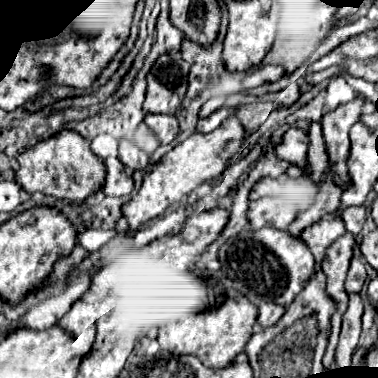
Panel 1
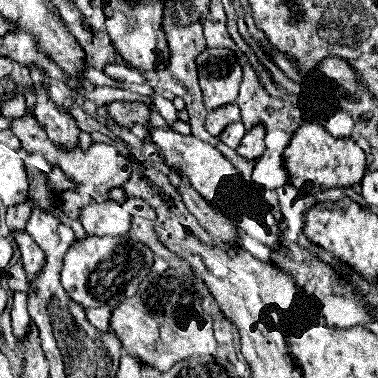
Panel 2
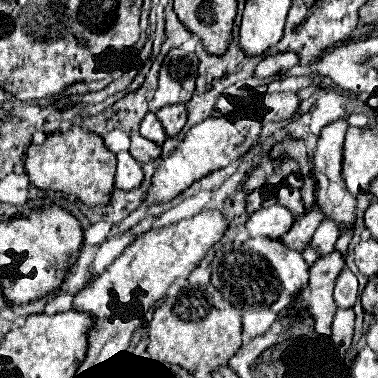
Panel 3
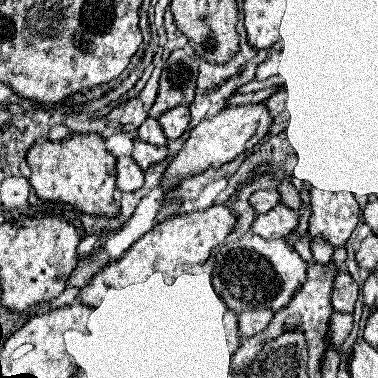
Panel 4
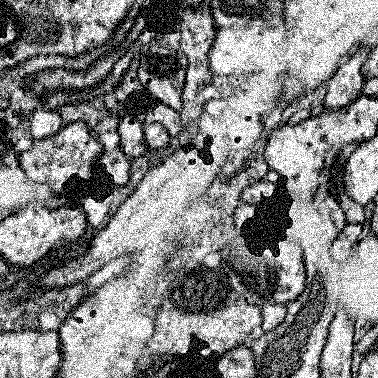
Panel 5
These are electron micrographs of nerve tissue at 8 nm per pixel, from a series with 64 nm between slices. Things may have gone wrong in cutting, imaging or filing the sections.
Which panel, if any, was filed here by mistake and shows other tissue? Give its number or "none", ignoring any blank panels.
none

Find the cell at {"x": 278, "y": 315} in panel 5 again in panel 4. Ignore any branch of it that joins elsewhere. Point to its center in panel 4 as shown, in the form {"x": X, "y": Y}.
{"x": 251, "y": 323}

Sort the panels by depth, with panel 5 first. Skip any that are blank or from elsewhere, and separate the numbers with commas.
5, 2, 1, 3, 4

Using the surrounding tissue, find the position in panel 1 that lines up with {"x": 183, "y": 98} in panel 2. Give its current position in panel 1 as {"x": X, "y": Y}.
{"x": 200, "y": 101}

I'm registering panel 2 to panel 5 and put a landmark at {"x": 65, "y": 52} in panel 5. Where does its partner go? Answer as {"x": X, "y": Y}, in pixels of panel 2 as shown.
{"x": 321, "y": 50}

